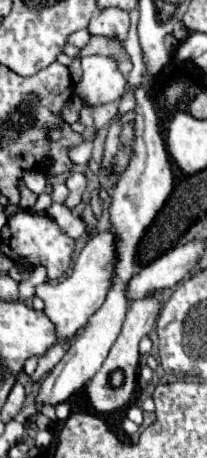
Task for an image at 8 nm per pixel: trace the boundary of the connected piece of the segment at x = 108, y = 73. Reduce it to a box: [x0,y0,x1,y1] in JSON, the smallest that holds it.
[74,58,126,108]

